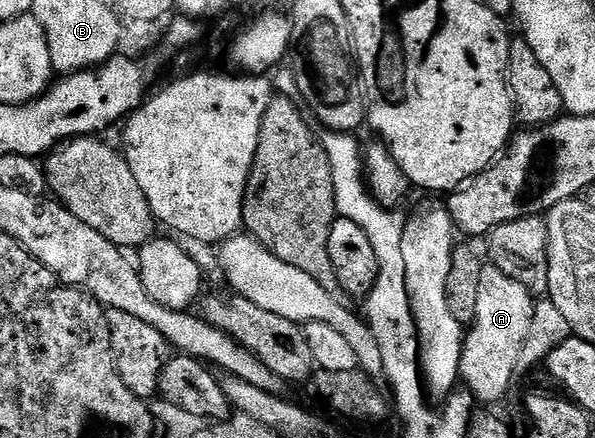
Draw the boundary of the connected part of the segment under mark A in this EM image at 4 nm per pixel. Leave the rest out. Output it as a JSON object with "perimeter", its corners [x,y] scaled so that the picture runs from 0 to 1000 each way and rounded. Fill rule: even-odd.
{"perimeter":[[[813,603],[808,619],[807,674],[798,728],[778,772],[775,811],[776,877],[803,913],[839,916],[859,888],[859,868],[872,842],[876,783],[889,758],[889,728],[896,728],[899,687],[896,674],[869,642],[849,628],[834,605]]]}

